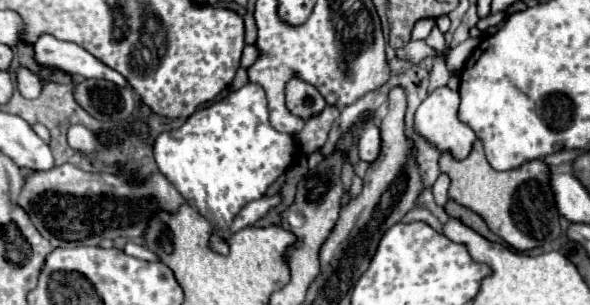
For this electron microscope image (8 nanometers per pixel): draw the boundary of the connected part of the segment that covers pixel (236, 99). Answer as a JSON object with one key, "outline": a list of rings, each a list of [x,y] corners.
{"outline":[[[248,83],[232,91],[222,101],[198,109],[178,129],[160,133],[154,143],[154,159],[162,175],[194,203],[202,217],[220,227],[212,235],[212,249],[226,253],[228,227],[236,213],[250,201],[260,199],[266,189],[286,171],[296,153],[294,137],[276,131],[268,121],[268,105],[264,89]]]}

